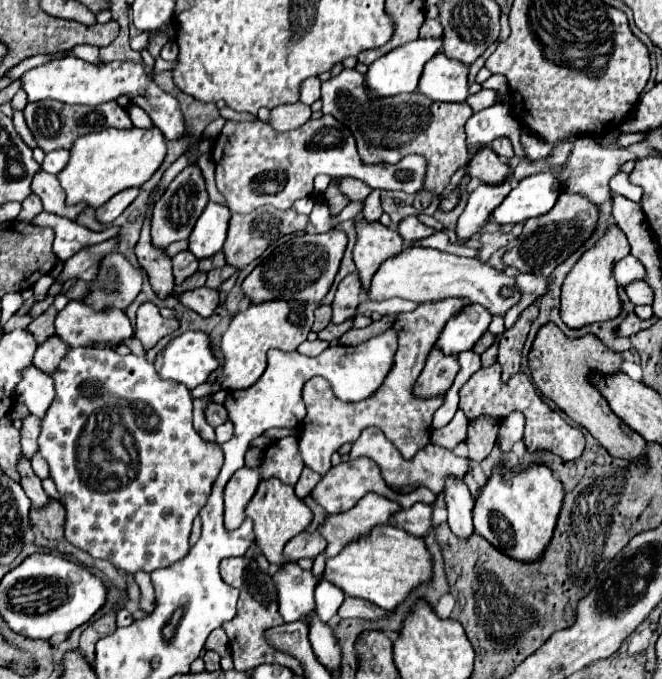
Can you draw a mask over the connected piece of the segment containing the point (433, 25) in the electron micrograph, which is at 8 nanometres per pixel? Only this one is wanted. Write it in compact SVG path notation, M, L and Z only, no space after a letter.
M427 18L425 22L423 22L423 28L421 28L421 32L419 32L419 36L421 38L438 38L443 34L443 26L441 26L441 22L438 19Z

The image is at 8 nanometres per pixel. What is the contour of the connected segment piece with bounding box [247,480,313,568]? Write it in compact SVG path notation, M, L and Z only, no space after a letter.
M261 480L255 496L251 498L251 504L247 506L247 516L253 520L255 524L255 540L257 546L261 548L261 552L265 554L265 558L269 560L269 564L281 568L285 566L289 560L283 556L283 548L285 544L297 536L299 532L303 532L311 520L313 514L311 510L305 506L303 500L299 500L293 492L293 486L283 484L281 480Z

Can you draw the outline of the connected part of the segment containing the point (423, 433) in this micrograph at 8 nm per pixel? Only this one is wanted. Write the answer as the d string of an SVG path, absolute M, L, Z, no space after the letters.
M447 298L447 300L439 300L439 302L429 302L429 304L421 304L415 312L403 316L399 314L397 322L395 322L395 330L399 334L399 348L395 354L395 366L389 372L389 376L385 378L385 384L381 386L381 390L371 396L371 400L363 400L363 402L343 402L339 400L333 390L331 384L323 378L311 378L305 386L303 386L303 402L307 408L307 416L303 420L303 430L299 436L299 450L301 456L305 460L305 464L315 470L317 474L327 474L329 472L329 458L333 456L333 452L347 442L355 442L361 434L361 430L369 428L369 426L377 426L385 432L385 436L397 446L397 450L401 452L401 456L405 460L411 460L411 456L415 456L421 448L425 448L431 440L431 418L435 414L435 410L443 404L443 396L433 396L433 398L419 398L413 394L413 386L423 370L427 352L435 346L445 322L459 312L459 308L463 308L465 304L459 298Z

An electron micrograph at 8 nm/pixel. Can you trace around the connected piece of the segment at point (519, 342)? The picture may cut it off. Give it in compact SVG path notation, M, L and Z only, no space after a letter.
M535 302L533 308L525 310L511 330L503 332L503 338L499 342L499 358L497 358L497 362L503 368L503 380L509 380L513 374L521 370L521 352L523 352L531 322L537 316L539 316L539 302Z

